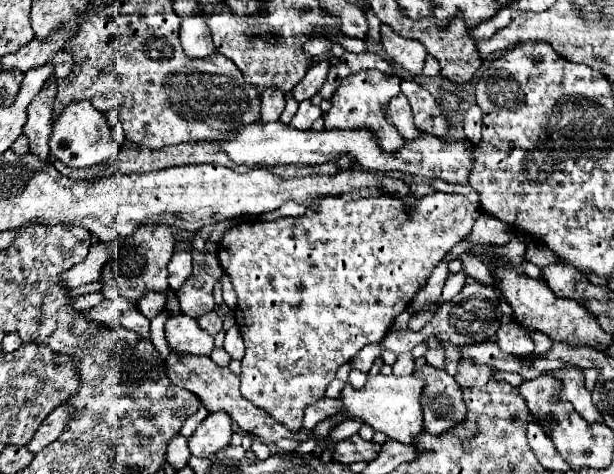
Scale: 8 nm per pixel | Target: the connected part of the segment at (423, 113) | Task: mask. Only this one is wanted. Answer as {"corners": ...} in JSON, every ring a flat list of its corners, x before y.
{"corners":[[402,81,402,93,408,97,412,111,414,111,414,121,420,131,426,131,436,137,446,137,446,131,450,127,450,121,446,119,444,111,438,107,436,99,416,85,414,81]]}

